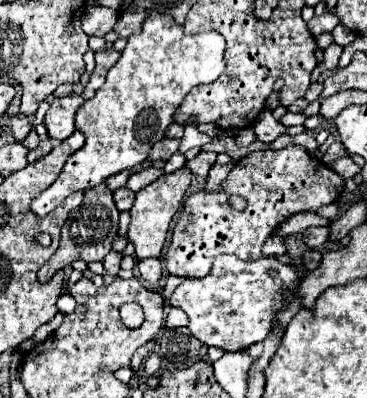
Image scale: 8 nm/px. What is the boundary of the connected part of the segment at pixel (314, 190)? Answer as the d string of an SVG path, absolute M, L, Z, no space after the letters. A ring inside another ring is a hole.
M287 146L275 154L251 152L241 158L219 192L195 192L185 198L183 210L173 228L171 244L165 252L165 266L171 276L203 278L211 272L213 260L222 254L235 254L241 260L259 260L263 242L275 228L299 212L315 212L325 204L335 204L345 190L345 180L311 158L303 146ZM229 196L243 196L247 208L237 212L229 206Z

